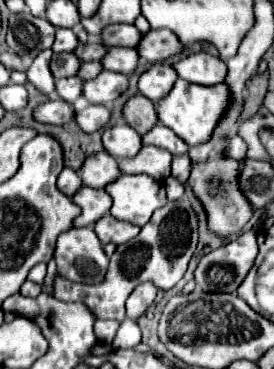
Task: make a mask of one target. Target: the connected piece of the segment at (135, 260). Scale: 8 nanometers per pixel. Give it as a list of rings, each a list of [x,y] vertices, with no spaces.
[[[170,201],[158,209],[152,219],[142,227],[138,237],[122,243],[112,255],[106,279],[100,285],[72,283],[60,275],[54,277],[54,297],[60,301],[82,301],[98,319],[118,319],[122,321],[124,303],[128,295],[144,281],[156,283],[158,289],[172,289],[186,273],[188,261],[192,259],[198,245],[198,215],[190,201]]]

